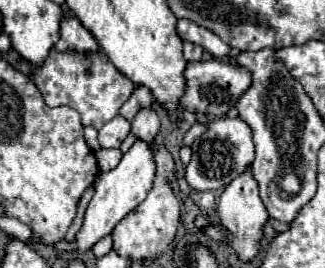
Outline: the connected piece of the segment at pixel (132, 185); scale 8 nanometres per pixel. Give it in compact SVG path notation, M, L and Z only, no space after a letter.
M135 139L133 147L121 157L119 165L107 173L101 173L95 181L95 195L87 207L87 213L85 213L85 221L83 221L83 227L81 231L77 233L75 241L73 243L67 243L67 241L61 241L57 243L55 247L57 249L67 249L67 251L87 251L91 249L101 237L105 237L107 233L113 231L113 227L129 213L133 211L149 193L153 181L155 181L155 153L153 153L153 143L147 143L147 141L141 141L141 139Z

